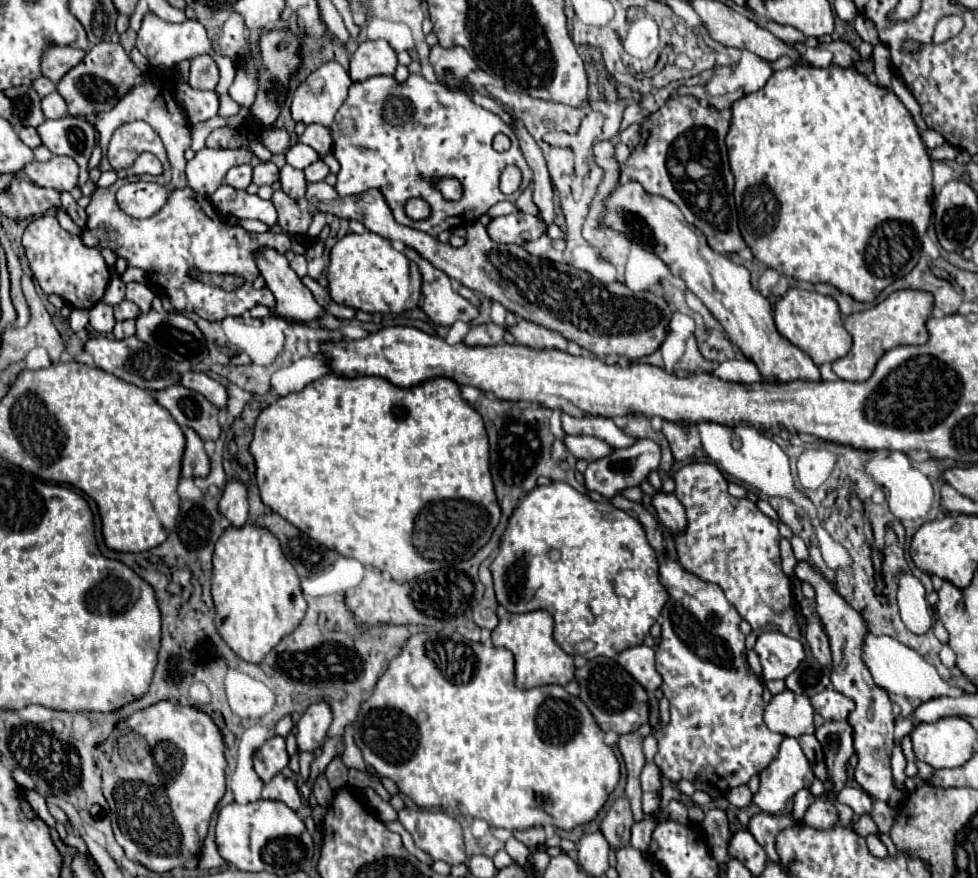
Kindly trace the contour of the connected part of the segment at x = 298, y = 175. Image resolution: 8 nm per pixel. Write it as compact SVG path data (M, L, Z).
M285 165L283 169L281 169L281 189L289 195L289 197L293 197L293 199L299 199L299 197L303 197L305 195L305 185L307 185L307 181L305 181L305 177L303 177L303 171L299 171L299 169L295 169L295 167L291 167L291 165Z

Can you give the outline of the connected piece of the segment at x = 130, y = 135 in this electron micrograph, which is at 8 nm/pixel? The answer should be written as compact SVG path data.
M133 121L115 129L109 143L107 158L114 170L126 169L134 163L141 151L149 151L159 157L165 171L156 178L155 182L167 185L171 181L171 171L165 155L165 147L159 135L145 121Z

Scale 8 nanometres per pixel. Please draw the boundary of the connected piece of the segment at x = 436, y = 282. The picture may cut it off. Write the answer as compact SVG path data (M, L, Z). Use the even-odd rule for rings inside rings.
M405 249L403 253L419 265L423 275L423 311L433 323L451 327L455 321L471 323L479 317L479 309L453 289L451 279L443 271L435 269L429 261L423 261L415 249Z

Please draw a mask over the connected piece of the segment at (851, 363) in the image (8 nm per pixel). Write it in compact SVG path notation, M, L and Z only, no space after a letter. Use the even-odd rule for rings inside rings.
M903 289L903 291L891 293L885 301L877 303L873 309L845 317L843 325L849 331L849 335L853 337L853 347L845 357L833 361L833 373L845 381L867 381L871 377L877 361L889 349L893 349L897 345L923 345L929 339L925 321L929 319L931 309L933 309L931 293Z

